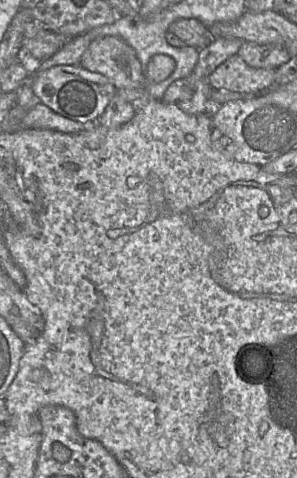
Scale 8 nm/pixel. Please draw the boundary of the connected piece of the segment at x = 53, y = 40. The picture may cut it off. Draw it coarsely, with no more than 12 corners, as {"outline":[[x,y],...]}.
{"outline":[[37,22],[27,25],[21,46],[44,61],[66,39]]}

